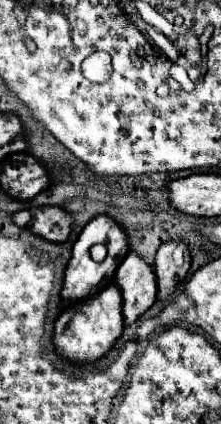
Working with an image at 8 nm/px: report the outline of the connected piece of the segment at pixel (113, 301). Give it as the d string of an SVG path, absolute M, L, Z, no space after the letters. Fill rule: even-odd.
M110 283L100 293L70 305L60 313L54 327L54 345L56 345L56 351L66 359L72 359L78 363L96 361L114 345L122 329L124 329L122 293L114 283Z

